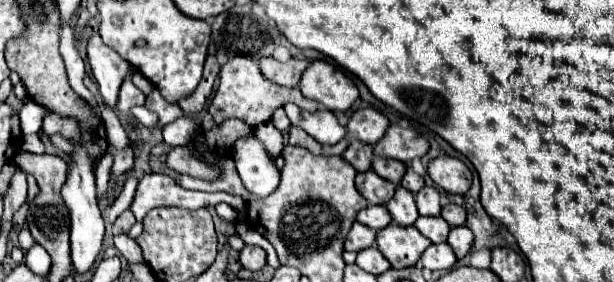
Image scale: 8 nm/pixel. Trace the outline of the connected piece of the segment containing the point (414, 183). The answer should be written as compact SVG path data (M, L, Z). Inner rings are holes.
M408 168L406 174L404 174L404 178L402 178L402 182L400 182L400 186L404 186L406 190L410 190L412 194L416 194L420 188L424 188L424 178L420 174L416 174L412 168Z

